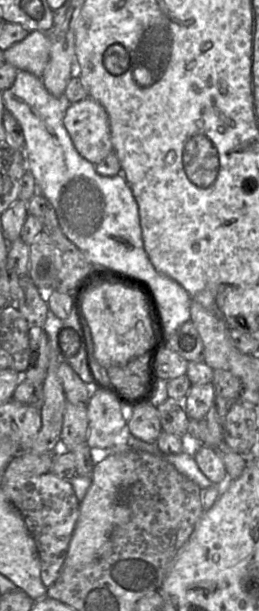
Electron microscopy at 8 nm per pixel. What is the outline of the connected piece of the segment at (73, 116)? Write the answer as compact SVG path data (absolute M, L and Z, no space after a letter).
M93 98L70 104L64 126L78 153L94 165L114 151L108 114Z

